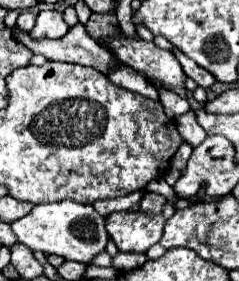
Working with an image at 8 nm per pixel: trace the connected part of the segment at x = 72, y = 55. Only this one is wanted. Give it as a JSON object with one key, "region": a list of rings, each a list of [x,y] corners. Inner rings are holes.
{"region":[[[82,22],[72,26],[66,36],[56,40],[32,40],[24,31],[19,31],[16,38],[34,54],[42,54],[54,62],[76,62],[82,66],[92,66],[102,74],[108,72],[108,62],[112,62],[112,58],[108,58],[108,50],[100,48],[98,42],[88,36]]]}

